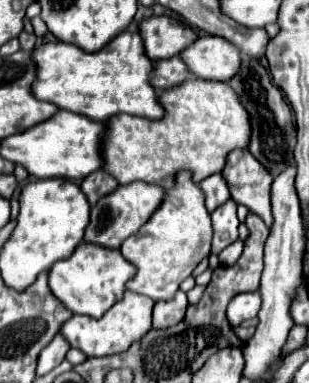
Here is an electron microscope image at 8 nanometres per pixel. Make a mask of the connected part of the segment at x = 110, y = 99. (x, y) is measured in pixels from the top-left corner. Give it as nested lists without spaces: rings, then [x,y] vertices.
[[[123,31],[97,53],[85,53],[83,49],[77,49],[77,45],[61,41],[41,43],[31,51],[31,57],[37,65],[37,75],[31,85],[33,95],[59,109],[85,115],[99,123],[109,121],[109,117],[117,113],[147,119],[159,119],[163,115],[157,95],[149,85],[153,61],[145,57],[143,41],[137,33]]]

